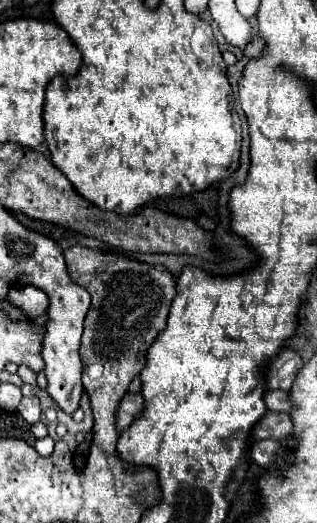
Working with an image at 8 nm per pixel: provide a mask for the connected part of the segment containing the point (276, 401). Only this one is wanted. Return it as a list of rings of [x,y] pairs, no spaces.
[[[266,391],[264,403],[266,403],[268,411],[278,411],[278,413],[292,411],[292,403],[290,403],[286,391]]]

